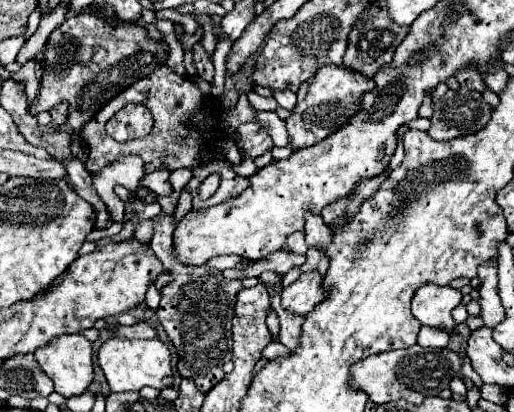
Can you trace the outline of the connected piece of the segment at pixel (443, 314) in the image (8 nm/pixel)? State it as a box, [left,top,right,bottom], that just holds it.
[412,285,462,333]

